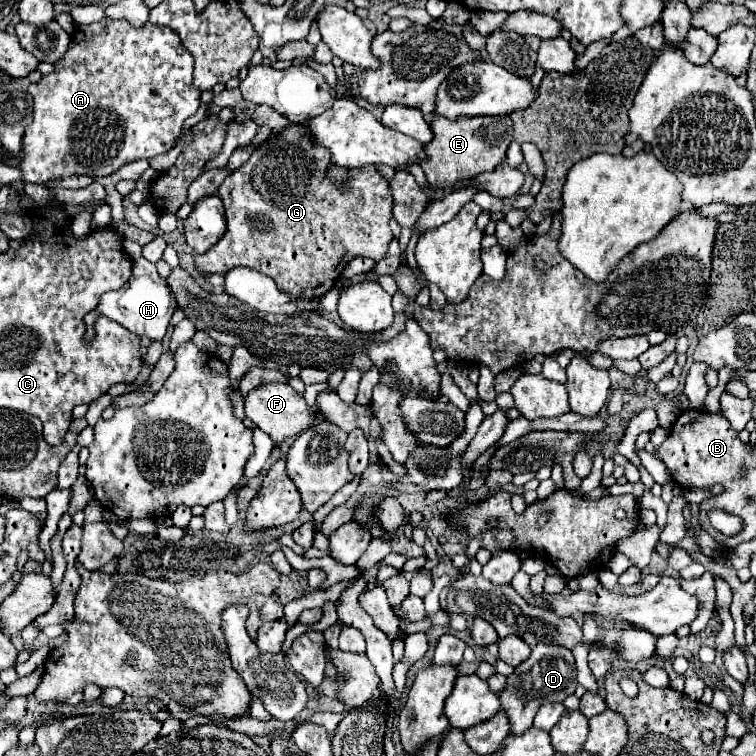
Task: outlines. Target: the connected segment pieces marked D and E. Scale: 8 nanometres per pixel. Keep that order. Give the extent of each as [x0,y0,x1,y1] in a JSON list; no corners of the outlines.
[[499,644,577,734],[421,116,513,188]]

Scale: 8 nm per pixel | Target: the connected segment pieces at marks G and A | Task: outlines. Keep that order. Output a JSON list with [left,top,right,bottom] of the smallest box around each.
[[195,124,393,300],[19,18,201,184]]

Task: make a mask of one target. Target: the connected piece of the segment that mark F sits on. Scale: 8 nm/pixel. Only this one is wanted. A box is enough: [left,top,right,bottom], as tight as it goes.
[245,382,321,446]

